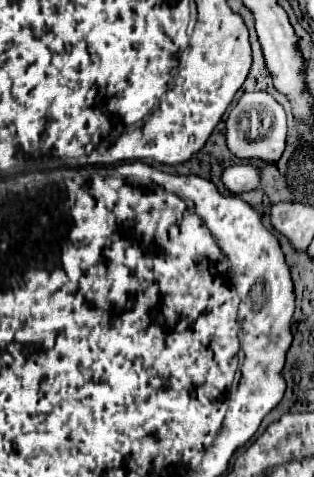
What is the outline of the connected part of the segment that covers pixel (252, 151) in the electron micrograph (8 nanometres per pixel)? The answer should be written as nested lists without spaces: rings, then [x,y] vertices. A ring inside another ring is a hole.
[[[248,92],[232,108],[226,122],[226,142],[238,158],[260,158],[262,162],[276,162],[284,152],[286,142],[286,112],[270,96],[270,92]]]

